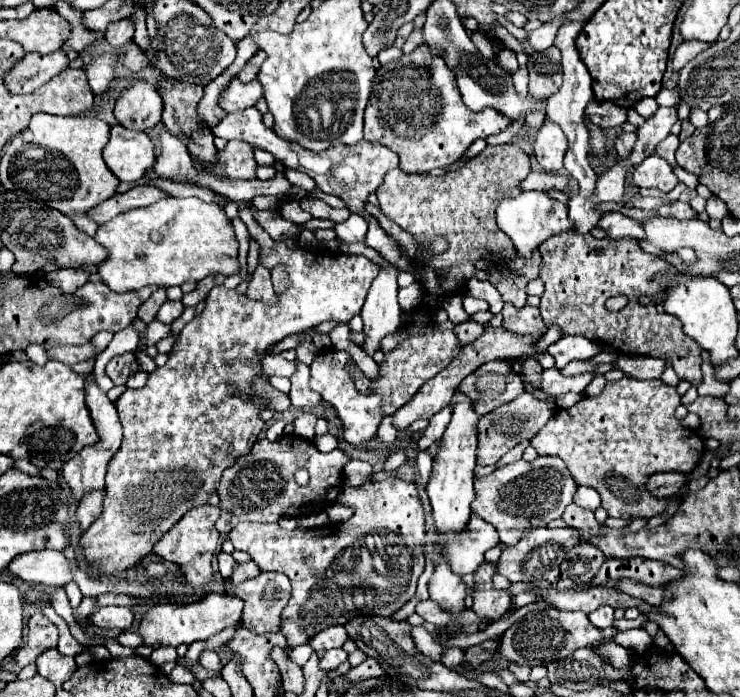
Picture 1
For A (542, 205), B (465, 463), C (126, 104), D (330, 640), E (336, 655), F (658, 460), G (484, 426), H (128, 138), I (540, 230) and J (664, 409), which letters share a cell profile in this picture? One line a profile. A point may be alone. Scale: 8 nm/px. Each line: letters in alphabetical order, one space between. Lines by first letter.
A I
B
C
D
E
F J
G
H

